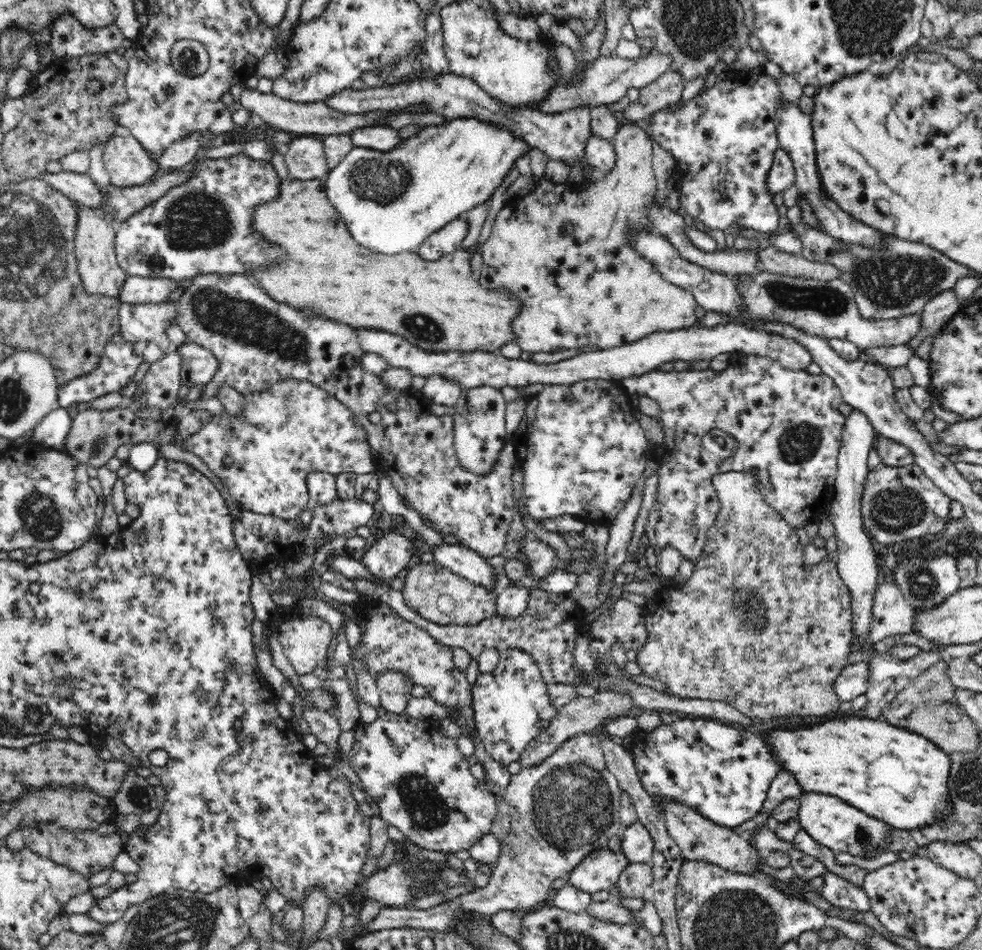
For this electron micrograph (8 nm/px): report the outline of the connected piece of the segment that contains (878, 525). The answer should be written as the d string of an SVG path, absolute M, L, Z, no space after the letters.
M880 463L875 470L868 472L861 490L860 508L863 512L861 517L864 531L872 540L886 546L895 543L899 544L901 541L920 539L929 534L936 536L943 534L950 522L951 498L922 474L916 464L895 468Z

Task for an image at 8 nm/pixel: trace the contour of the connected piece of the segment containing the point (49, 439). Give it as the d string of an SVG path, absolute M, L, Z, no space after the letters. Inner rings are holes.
M58 408L51 411L45 418L35 427L32 442L42 443L45 447L58 452L64 451L65 441L71 430L72 418L64 408Z

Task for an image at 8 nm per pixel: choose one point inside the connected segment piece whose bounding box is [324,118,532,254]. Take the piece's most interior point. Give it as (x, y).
(391, 201)

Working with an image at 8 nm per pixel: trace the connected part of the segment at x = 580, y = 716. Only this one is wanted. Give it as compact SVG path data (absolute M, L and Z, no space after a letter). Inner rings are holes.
M602 690L597 691L597 693L590 697L578 695L574 700L557 709L557 714L550 721L550 724L528 744L527 748L524 748L524 752L518 758L521 767L531 767L540 764L569 738L582 733L591 734L594 730L603 727L604 723L608 720L622 717L634 705L632 697L628 693L622 693L622 691L618 693L618 691L614 690Z

